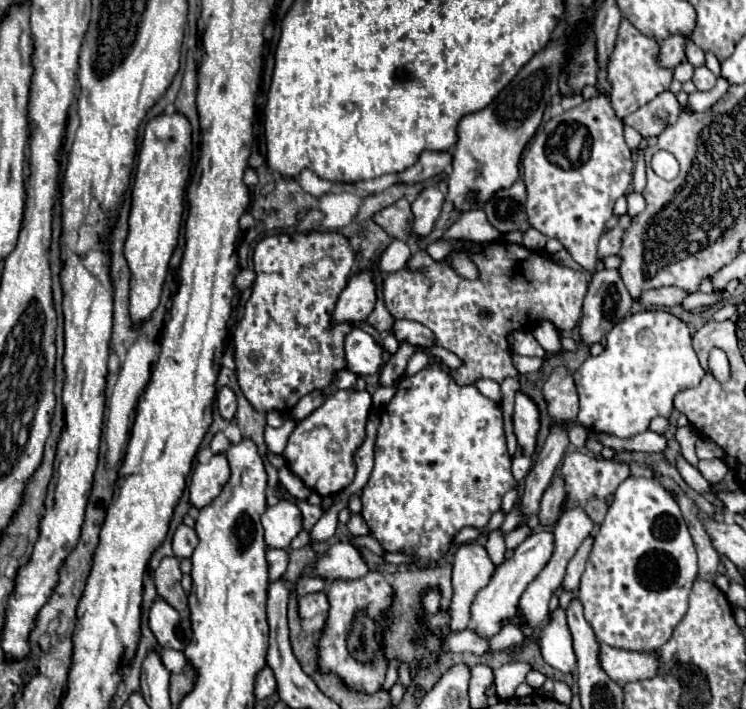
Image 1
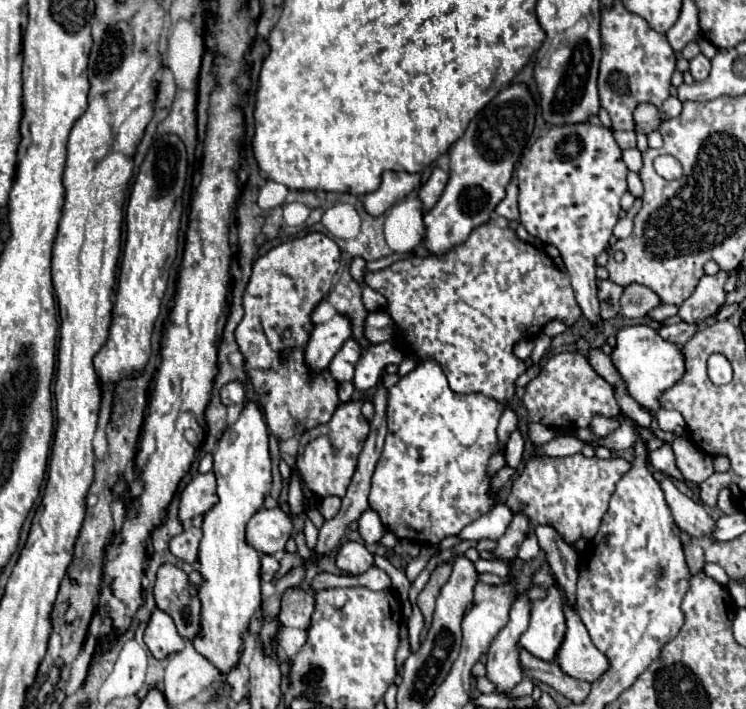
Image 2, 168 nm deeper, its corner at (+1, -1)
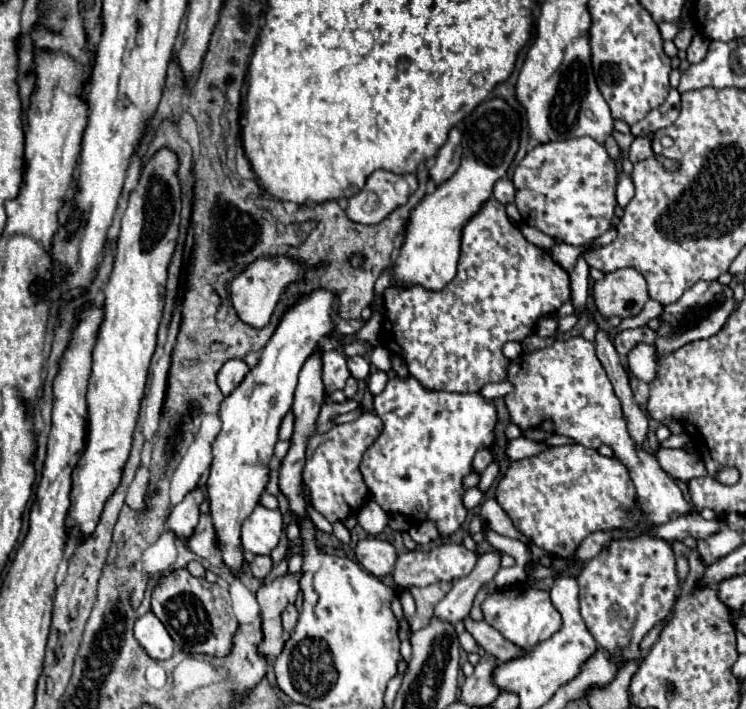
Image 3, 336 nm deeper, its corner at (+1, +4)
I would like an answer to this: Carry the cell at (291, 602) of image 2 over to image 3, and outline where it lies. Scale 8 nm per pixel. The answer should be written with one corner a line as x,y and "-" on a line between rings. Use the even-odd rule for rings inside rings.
294,604
286,606
284,612
282,612
282,628
284,628
286,632
292,632
294,626
296,626
296,620
298,620
298,610
296,610
296,606
294,606

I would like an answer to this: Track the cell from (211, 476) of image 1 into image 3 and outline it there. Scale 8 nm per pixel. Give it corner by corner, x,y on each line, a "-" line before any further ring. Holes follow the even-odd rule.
194,488
190,494
184,496
184,500
180,504
176,504
168,516
168,528
182,540
188,540
188,536
192,536
196,524
198,524
198,516
200,516
200,504
206,496
206,488

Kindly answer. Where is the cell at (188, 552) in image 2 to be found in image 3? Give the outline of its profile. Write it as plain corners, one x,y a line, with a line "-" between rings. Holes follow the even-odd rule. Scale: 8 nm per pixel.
202,514
200,522
196,526
194,536
186,542
188,548
202,556
202,558
210,558
214,554
218,554
218,544
216,544
216,530
212,528
212,518
210,514

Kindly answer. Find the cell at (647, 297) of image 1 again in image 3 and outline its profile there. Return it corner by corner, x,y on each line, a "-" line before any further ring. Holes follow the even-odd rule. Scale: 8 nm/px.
622,268
604,274
592,288
598,314
608,320
610,316
630,318
640,314
650,300
644,276
634,268

